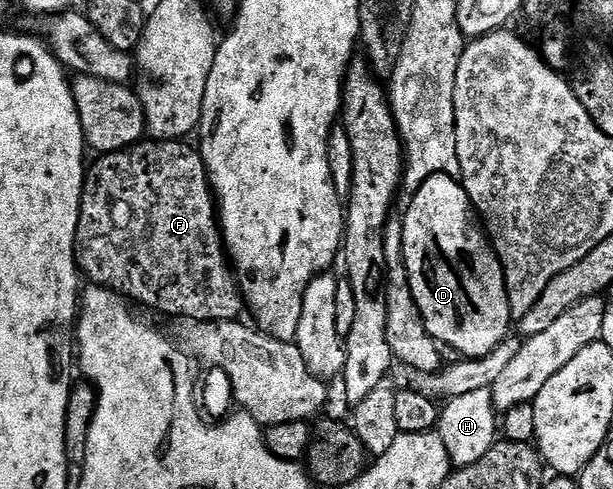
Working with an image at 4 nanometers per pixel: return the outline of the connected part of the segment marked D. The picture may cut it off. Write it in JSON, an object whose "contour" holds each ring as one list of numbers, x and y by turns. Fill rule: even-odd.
{"contour":[[436,176,425,180,423,187,414,194,413,200,408,202,411,203,407,206,407,214,405,213,403,251,407,257,409,284,431,337,444,347,455,346,459,353,456,355,459,356,482,356,493,352,493,348,504,340,507,331,503,330,510,326,512,329,513,319,509,300,505,297,503,267,497,264,495,251,489,248,486,233,481,232,480,223,473,217,473,207,465,200,462,185,457,184,456,179]]}

